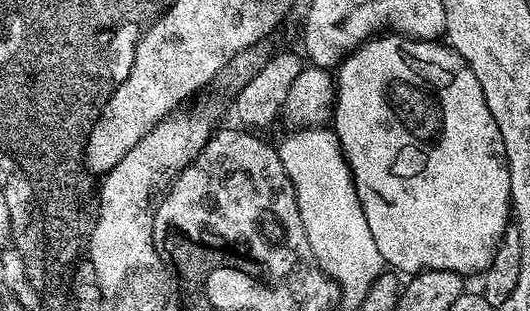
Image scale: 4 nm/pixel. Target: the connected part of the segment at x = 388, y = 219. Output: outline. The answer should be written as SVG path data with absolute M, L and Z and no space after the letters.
M381 34L347 53L335 69L334 79L336 102L330 124L340 140L341 150L348 161L361 200L362 211L366 214L366 221L385 265L400 274L415 274L426 270L454 270L465 278L471 277L471 272L483 274L494 258L502 234L510 226L512 195L502 134L498 130L498 122L494 122L494 114L490 114L490 106L486 106L486 98L482 94L482 86L478 86L478 78L474 78L474 70L470 70L466 61L447 43L414 40L399 34Z

